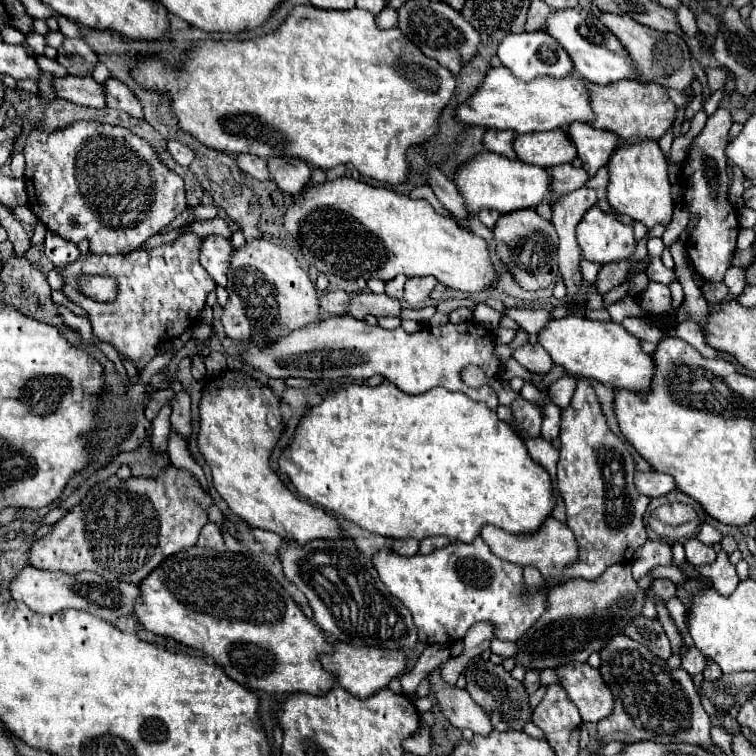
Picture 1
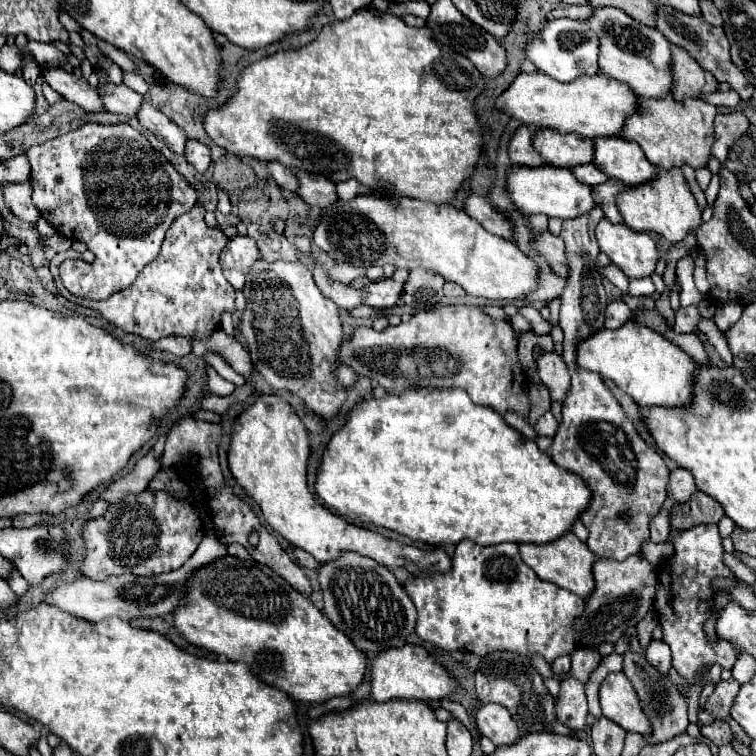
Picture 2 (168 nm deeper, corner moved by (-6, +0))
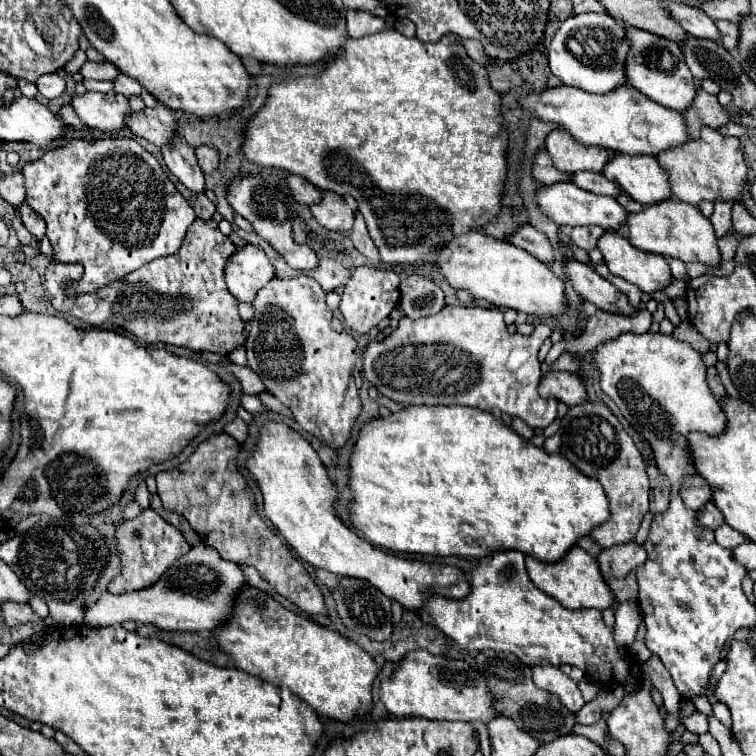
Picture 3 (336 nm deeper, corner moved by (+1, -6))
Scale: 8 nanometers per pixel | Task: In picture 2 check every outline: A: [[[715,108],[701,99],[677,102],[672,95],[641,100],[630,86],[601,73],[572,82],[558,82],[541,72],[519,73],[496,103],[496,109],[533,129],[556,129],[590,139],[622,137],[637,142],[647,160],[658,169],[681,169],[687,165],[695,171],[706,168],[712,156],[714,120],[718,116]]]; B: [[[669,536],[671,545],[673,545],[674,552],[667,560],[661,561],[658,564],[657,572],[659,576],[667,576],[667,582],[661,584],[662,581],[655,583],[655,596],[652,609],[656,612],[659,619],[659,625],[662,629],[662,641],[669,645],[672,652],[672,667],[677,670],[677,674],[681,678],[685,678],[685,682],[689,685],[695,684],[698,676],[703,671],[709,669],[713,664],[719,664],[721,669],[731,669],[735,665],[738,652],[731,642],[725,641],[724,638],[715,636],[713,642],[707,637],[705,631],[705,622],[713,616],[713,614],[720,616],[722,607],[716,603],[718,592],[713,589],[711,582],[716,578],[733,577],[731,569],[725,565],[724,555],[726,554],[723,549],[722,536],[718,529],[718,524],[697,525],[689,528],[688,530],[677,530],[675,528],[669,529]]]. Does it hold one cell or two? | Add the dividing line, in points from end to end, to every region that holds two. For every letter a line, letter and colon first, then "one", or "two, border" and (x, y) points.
A: two, border (641, 100), (637, 110), (624, 122), (622, 136)
B: one

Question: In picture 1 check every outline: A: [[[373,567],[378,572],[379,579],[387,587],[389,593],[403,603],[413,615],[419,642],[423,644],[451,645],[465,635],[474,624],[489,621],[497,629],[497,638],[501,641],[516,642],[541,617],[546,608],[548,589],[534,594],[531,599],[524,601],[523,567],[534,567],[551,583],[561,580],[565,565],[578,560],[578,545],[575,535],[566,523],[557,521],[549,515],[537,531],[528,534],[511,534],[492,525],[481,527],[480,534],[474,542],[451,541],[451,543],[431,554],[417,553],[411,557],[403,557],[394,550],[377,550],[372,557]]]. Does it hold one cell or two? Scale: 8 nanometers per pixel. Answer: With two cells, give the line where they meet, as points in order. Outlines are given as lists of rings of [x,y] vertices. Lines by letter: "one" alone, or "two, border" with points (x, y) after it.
A: two, border (478, 537), (498, 557), (522, 567)

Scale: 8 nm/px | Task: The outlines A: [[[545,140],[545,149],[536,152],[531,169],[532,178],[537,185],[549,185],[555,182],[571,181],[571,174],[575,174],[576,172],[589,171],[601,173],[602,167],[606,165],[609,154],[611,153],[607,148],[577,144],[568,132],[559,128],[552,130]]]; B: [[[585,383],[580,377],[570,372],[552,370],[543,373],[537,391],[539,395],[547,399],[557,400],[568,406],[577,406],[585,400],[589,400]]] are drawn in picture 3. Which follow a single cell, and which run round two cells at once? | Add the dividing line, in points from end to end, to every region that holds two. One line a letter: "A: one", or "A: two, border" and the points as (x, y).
A: two, border (545, 149), (551, 163), (559, 171), (570, 174)
B: one

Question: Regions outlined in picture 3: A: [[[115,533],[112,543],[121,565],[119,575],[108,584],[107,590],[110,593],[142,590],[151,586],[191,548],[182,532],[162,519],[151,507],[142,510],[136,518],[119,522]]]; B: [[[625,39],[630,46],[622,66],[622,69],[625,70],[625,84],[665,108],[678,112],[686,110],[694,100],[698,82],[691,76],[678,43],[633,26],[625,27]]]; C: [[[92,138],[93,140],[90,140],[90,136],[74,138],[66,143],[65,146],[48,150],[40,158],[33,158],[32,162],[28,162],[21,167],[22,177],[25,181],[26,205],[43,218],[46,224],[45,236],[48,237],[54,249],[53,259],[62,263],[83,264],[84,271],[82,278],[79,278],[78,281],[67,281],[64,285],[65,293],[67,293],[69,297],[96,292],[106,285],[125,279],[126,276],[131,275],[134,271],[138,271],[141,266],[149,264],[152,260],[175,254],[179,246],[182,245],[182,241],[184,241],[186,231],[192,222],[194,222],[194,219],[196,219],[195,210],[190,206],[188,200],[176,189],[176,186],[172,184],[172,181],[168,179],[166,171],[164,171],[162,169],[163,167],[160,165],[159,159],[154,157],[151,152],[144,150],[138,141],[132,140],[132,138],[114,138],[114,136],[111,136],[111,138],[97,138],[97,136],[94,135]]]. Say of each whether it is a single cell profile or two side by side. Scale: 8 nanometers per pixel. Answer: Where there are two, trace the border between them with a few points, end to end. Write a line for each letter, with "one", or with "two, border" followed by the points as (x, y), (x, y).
A: one
B: one
C: one

